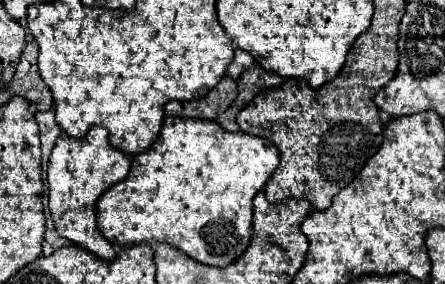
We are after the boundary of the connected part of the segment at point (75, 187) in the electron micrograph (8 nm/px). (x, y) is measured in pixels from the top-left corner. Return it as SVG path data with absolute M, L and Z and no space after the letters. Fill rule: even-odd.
M94 126L90 132L86 132L84 138L70 138L70 136L58 138L48 166L48 182L50 182L48 208L52 212L52 220L58 234L90 250L92 254L98 254L104 260L112 260L116 252L96 226L96 200L108 188L112 188L112 184L124 180L128 172L130 172L130 156L108 144L108 130L102 126Z

